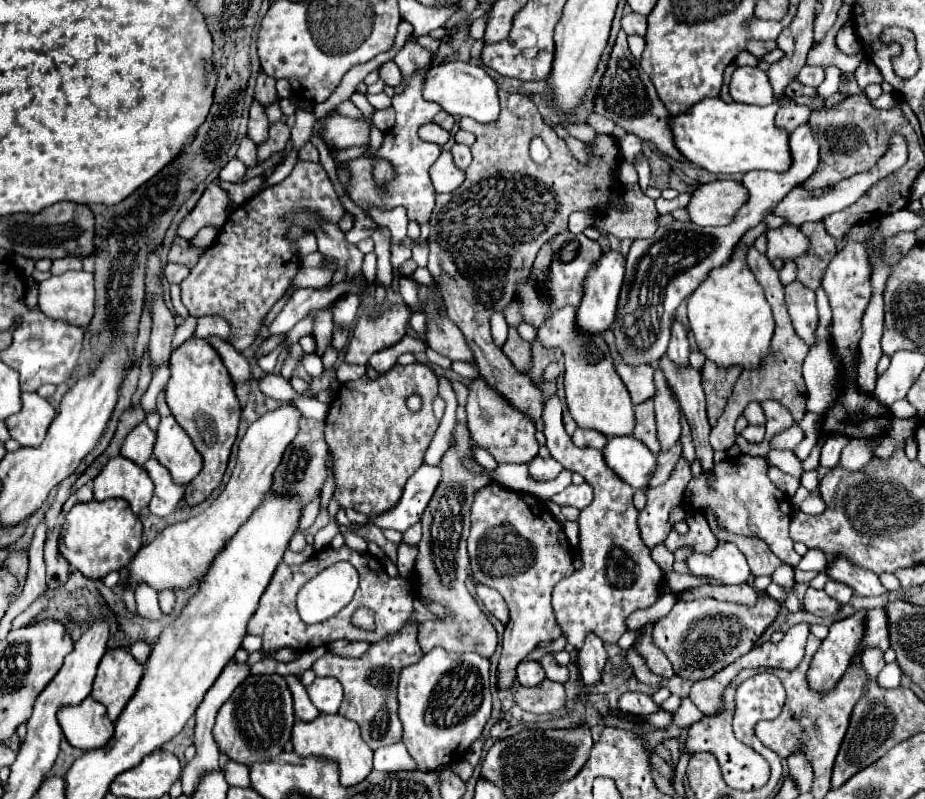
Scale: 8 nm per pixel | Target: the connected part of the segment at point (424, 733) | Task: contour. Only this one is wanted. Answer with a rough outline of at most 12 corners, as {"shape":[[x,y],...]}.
{"shape":[[431,649],[401,671],[403,743],[451,765],[491,719],[491,663]]}

